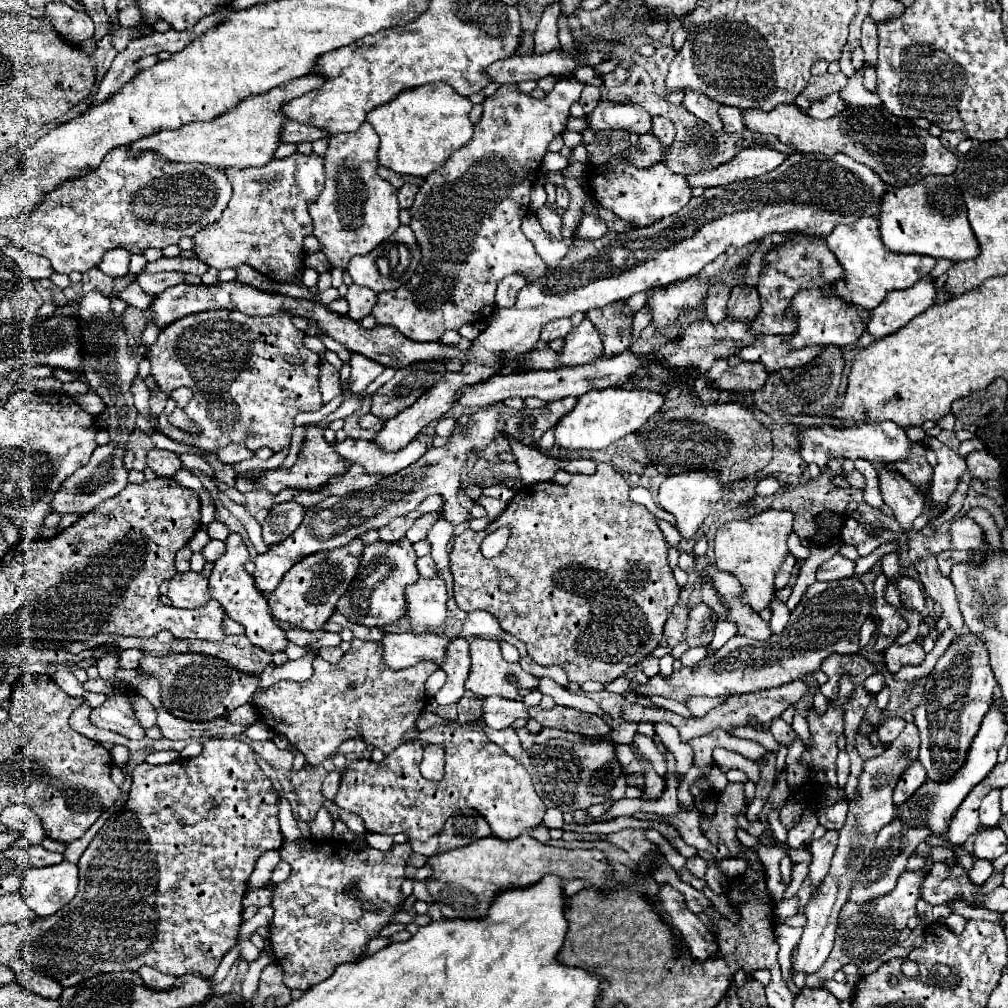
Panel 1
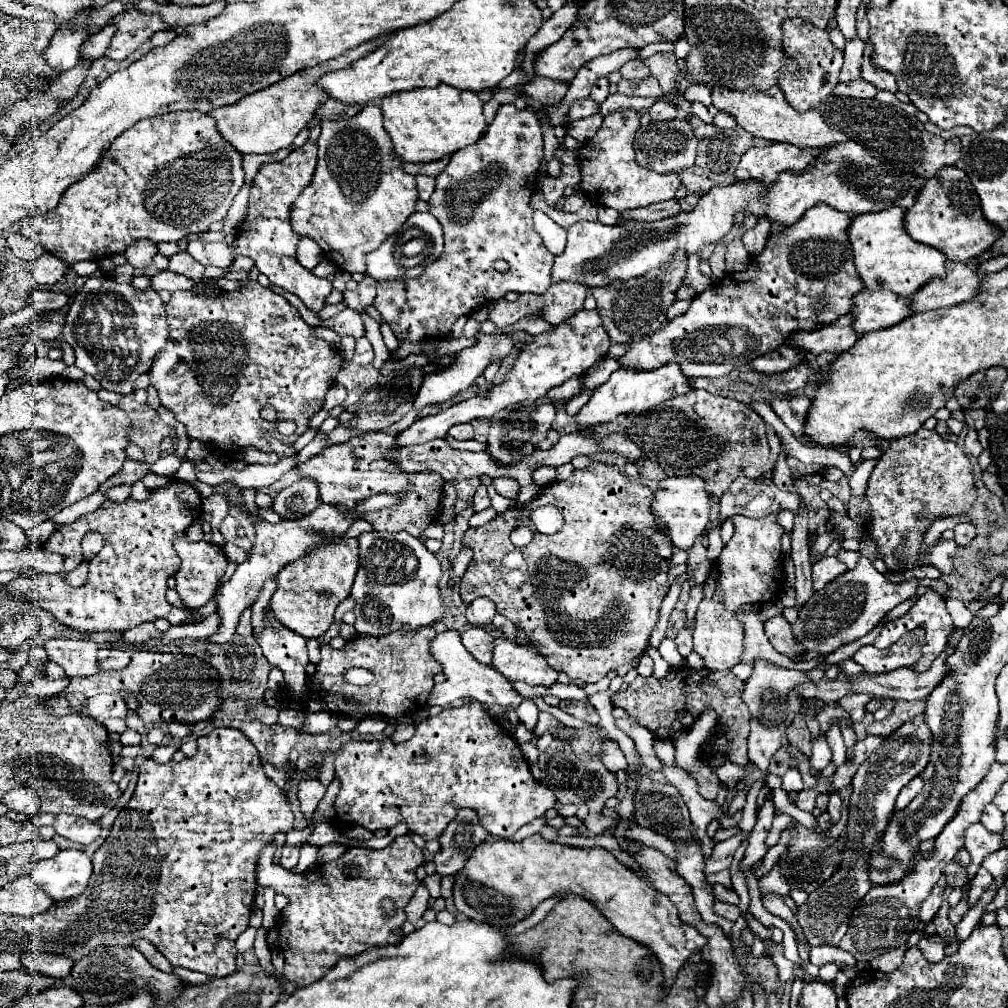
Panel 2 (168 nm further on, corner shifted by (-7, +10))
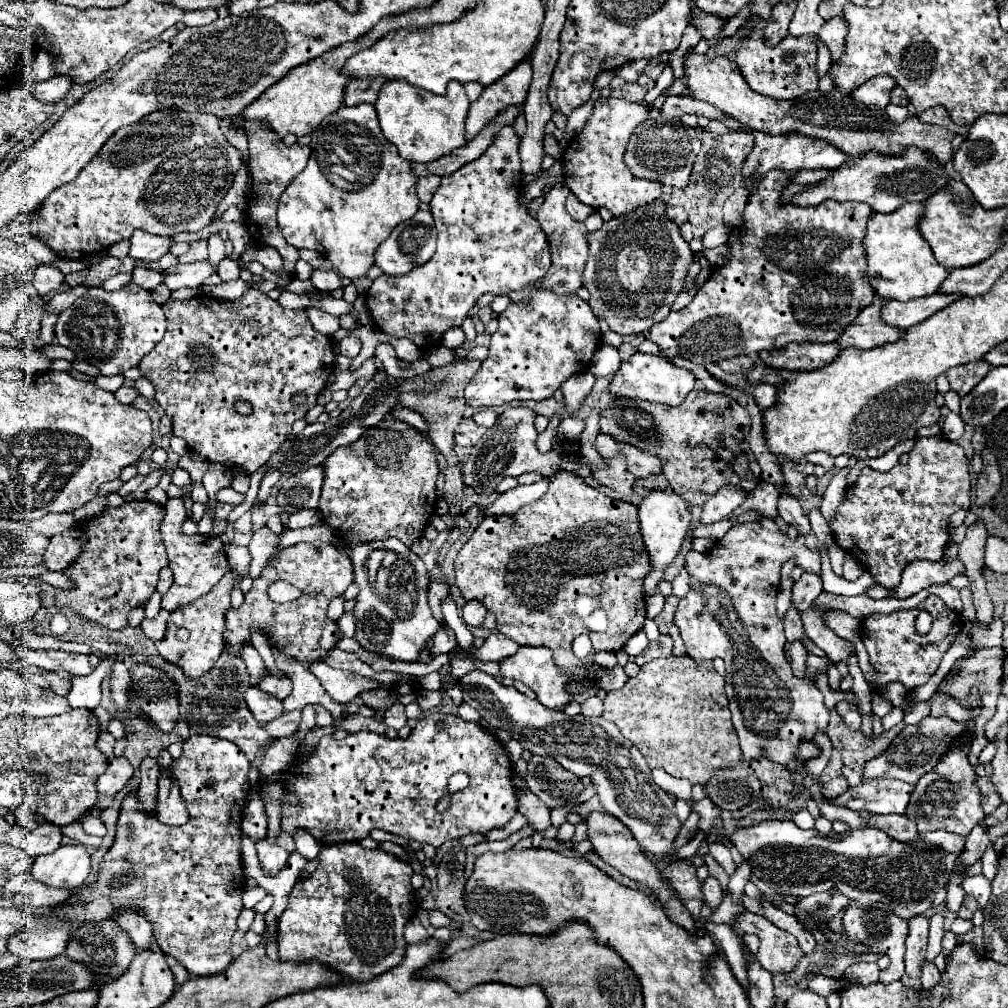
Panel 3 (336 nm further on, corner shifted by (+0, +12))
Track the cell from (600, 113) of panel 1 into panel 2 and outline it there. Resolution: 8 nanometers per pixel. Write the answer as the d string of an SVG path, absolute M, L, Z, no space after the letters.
M659 100L649 108L649 116L653 120L673 120L677 116L677 106L667 100Z

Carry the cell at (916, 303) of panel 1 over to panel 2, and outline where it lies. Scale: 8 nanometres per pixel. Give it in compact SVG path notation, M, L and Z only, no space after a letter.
M949 262L947 266L947 278L945 280L933 280L927 282L917 294L913 294L913 310L925 312L925 310L937 310L955 306L961 302L967 302L981 290L983 276L979 276L979 262Z

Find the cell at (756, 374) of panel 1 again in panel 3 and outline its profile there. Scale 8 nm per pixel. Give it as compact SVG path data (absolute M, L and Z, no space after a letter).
M786 344L774 352L760 352L760 360L774 370L816 370L834 360L840 346L830 344Z

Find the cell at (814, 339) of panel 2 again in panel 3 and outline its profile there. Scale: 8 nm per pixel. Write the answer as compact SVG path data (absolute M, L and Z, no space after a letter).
M876 298L870 306L866 306L852 324L848 324L842 334L838 336L836 344L840 348L860 348L860 350L868 350L868 348L876 348L880 344L898 340L904 330L888 326L880 320L880 308L882 308L884 300Z

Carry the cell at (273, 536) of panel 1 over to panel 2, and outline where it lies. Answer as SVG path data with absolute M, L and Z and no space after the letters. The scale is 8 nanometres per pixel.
M301 478L277 494L273 502L273 510L283 520L299 520L311 514L319 504L321 498L319 498L317 482L313 482L311 478Z

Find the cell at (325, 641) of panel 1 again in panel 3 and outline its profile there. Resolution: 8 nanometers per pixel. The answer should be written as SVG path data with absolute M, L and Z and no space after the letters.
M352 612L342 614L342 618L340 618L336 624L338 624L338 628L340 628L342 636L354 636L354 630L356 630L356 620L354 620Z

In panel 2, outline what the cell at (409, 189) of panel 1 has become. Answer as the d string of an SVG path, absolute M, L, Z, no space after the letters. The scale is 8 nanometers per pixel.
M417 176L417 190L419 190L419 198L421 200L429 200L433 190L435 190L435 178L431 176Z

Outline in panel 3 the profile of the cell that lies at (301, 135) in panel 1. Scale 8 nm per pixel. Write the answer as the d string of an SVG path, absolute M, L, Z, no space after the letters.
M366 78L366 80L350 80L344 90L344 106L358 106L362 102L374 104L376 96L382 88L382 78Z

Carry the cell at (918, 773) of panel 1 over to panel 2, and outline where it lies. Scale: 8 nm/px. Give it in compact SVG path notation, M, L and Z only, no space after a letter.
M921 776L913 778L913 782L909 782L909 786L905 786L905 788L901 790L901 794L897 796L895 810L903 810L903 808L921 792L921 786L923 786L923 778L921 778Z

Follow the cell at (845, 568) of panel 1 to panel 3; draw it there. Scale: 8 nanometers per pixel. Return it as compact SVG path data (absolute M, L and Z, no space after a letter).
M804 572L802 578L792 588L792 600L798 604L798 610L804 612L814 606L820 592L822 592L822 576L816 572Z

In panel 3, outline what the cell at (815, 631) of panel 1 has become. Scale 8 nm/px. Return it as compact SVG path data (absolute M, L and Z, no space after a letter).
M954 558L950 562L944 562L944 560L940 560L940 562L928 562L928 560L910 562L904 568L900 584L890 590L888 598L898 598L898 600L910 598L910 596L918 594L922 588L948 582L958 574L964 574L964 566L962 566L960 558Z

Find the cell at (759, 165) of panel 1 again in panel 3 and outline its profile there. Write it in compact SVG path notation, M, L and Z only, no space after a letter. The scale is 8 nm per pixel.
M754 132L756 144L750 152L750 156L744 160L742 164L742 182L744 188L748 190L748 194L756 192L756 184L760 184L760 180L770 172L770 170L782 170L782 172L798 172L798 170L830 170L830 168L838 168L844 160L846 154L840 152L838 148L824 144L824 142L814 142L806 136L800 134L788 134L788 136L770 136L770 134L762 134L762 132Z

